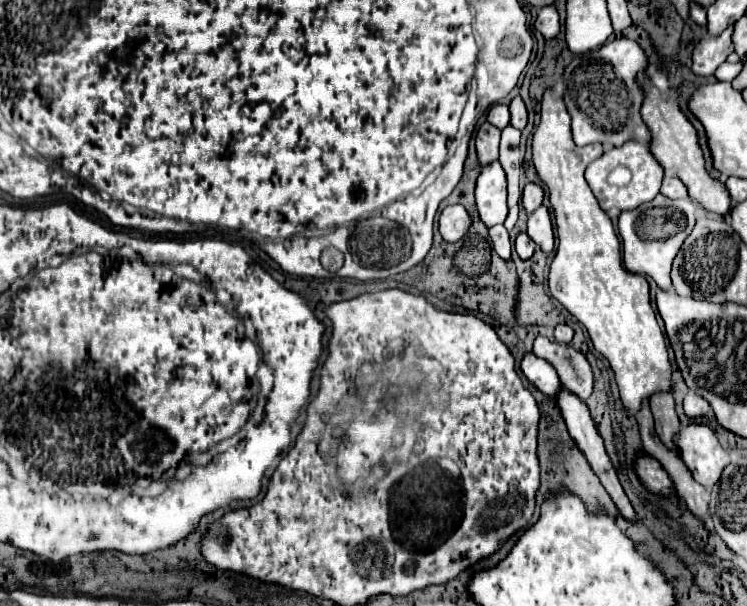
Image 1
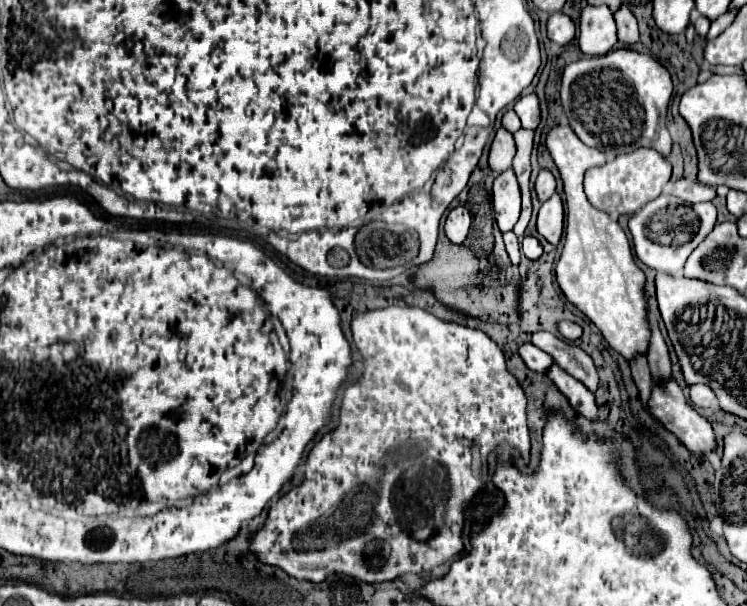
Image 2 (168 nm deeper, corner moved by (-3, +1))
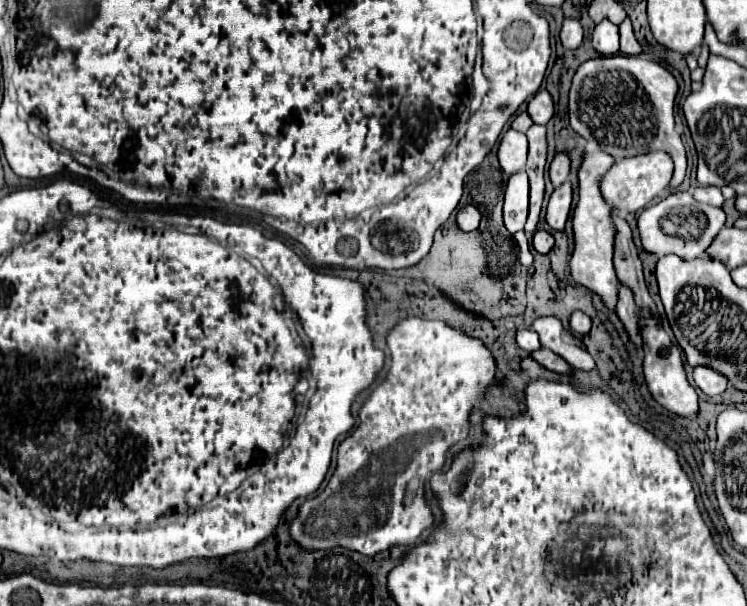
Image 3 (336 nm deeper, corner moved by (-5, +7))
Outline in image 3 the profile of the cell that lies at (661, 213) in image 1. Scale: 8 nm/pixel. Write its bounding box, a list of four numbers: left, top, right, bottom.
[638,191,726,259]

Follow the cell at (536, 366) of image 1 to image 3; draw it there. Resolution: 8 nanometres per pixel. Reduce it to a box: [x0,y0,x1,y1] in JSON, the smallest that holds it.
[516,329,542,353]

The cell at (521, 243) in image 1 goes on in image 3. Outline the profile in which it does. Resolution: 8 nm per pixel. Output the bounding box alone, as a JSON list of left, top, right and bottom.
[532,231,554,253]

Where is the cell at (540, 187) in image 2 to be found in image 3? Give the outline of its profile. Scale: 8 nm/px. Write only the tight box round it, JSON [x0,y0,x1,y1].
[550,153,570,187]

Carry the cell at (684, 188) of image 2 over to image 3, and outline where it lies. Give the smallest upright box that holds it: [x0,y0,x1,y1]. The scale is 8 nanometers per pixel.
[692,187,724,207]

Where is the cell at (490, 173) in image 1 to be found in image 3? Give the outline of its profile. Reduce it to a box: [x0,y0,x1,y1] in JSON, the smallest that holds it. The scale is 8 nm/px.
[504,171,528,233]

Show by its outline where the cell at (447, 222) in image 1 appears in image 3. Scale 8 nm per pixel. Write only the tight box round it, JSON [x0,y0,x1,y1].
[458,205,482,231]

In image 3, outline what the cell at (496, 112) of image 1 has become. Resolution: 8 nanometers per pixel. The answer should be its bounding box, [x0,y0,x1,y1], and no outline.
[512,113,534,133]

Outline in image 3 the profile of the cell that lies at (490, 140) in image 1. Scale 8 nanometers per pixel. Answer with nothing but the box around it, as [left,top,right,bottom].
[498,129,528,175]

